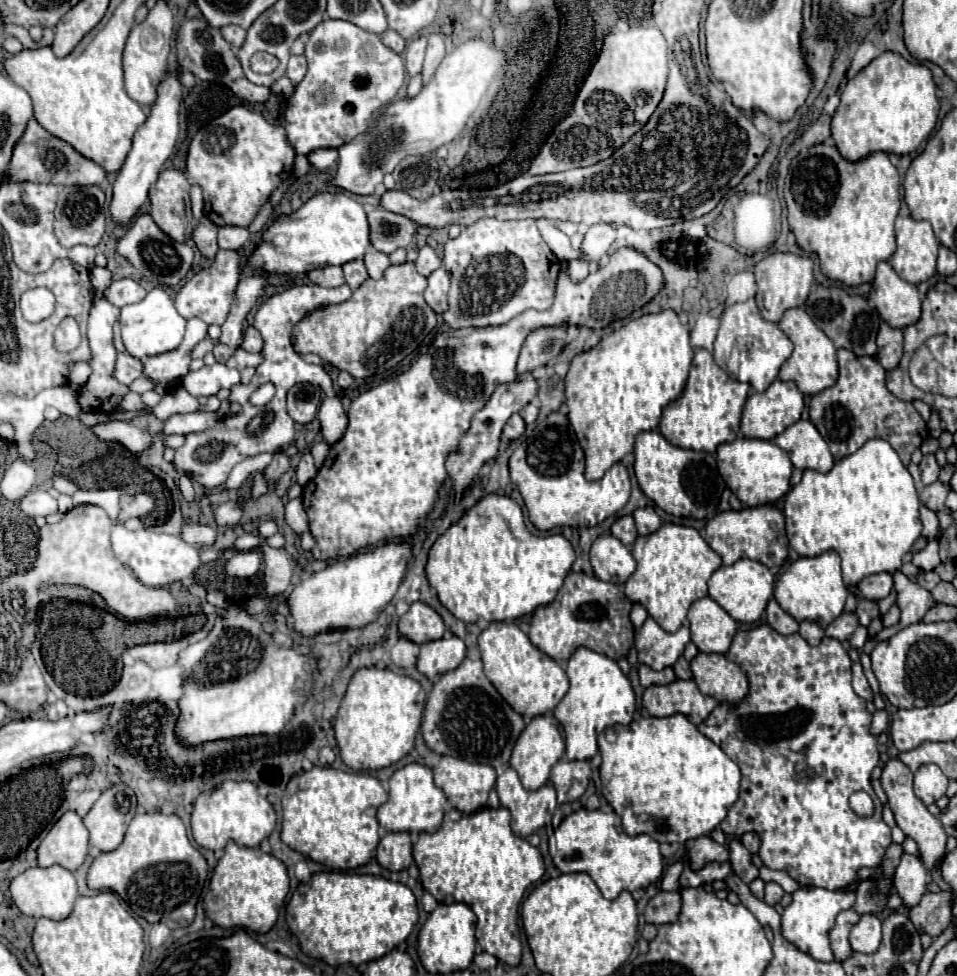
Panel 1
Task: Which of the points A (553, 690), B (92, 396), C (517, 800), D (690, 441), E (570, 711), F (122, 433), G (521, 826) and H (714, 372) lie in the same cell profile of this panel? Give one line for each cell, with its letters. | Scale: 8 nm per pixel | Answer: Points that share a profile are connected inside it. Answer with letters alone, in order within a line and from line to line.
A
B
C G
D H
E
F

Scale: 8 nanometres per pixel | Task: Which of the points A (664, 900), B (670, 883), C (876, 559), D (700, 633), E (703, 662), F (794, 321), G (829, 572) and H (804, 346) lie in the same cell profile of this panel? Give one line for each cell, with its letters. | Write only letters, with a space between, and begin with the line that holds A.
A
B
C
D
E
F H
G

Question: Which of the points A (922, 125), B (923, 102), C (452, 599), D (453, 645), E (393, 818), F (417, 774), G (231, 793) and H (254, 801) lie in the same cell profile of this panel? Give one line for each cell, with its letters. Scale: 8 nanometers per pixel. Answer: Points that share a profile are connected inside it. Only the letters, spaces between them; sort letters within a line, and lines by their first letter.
A B
C
D
E F
G H

